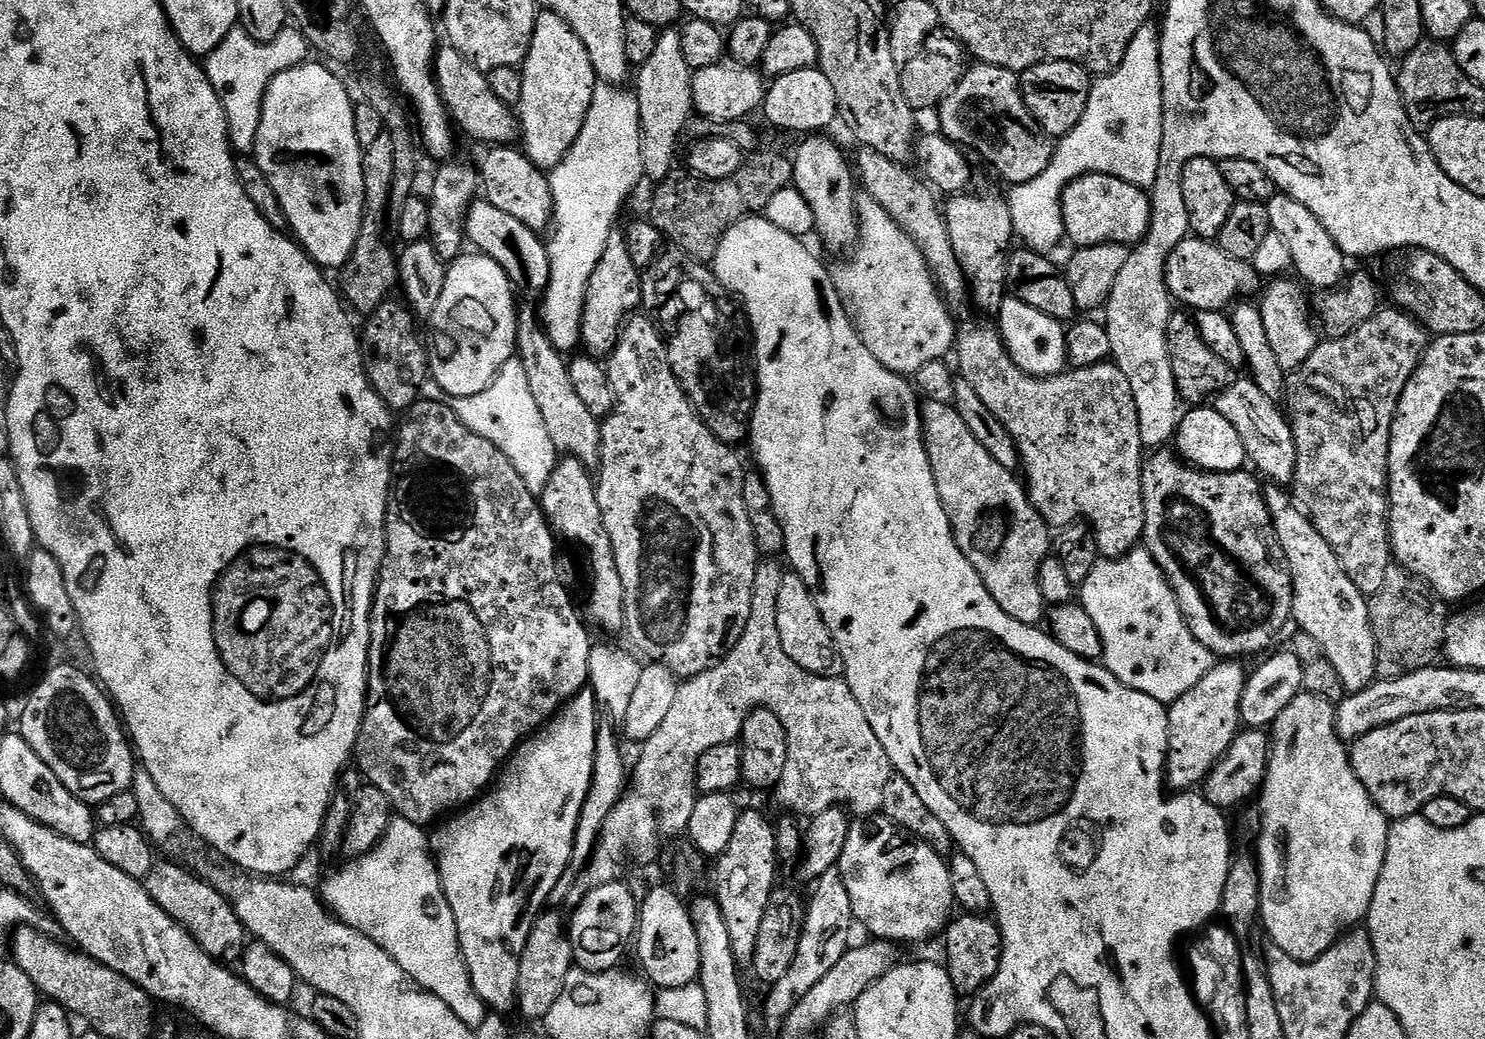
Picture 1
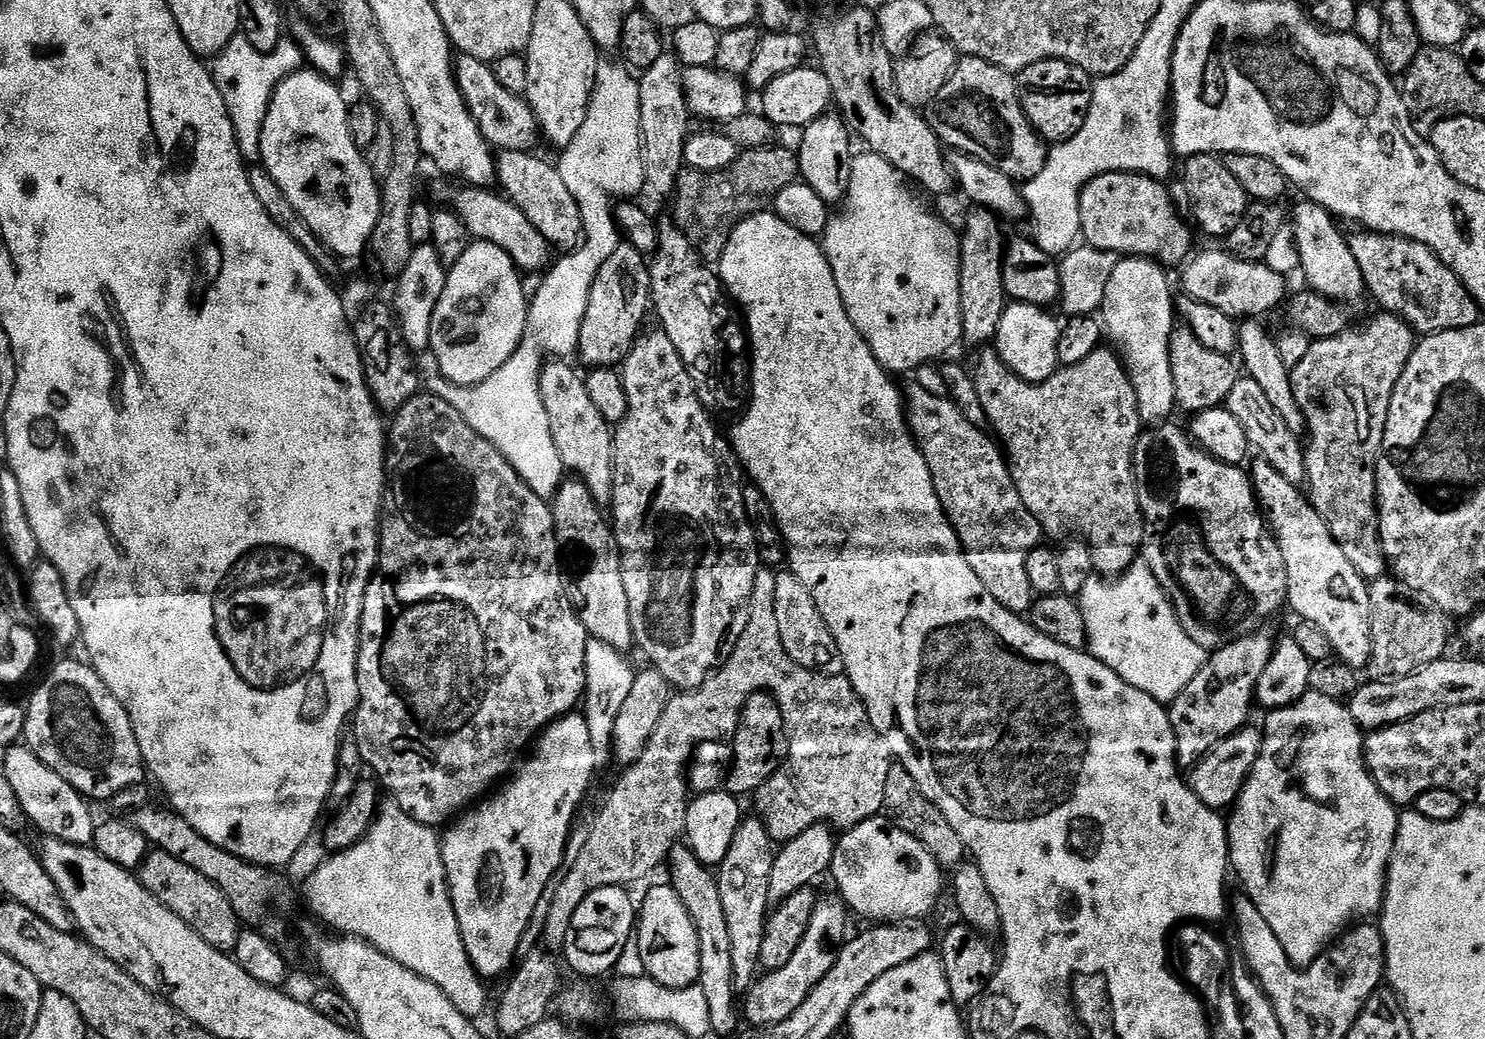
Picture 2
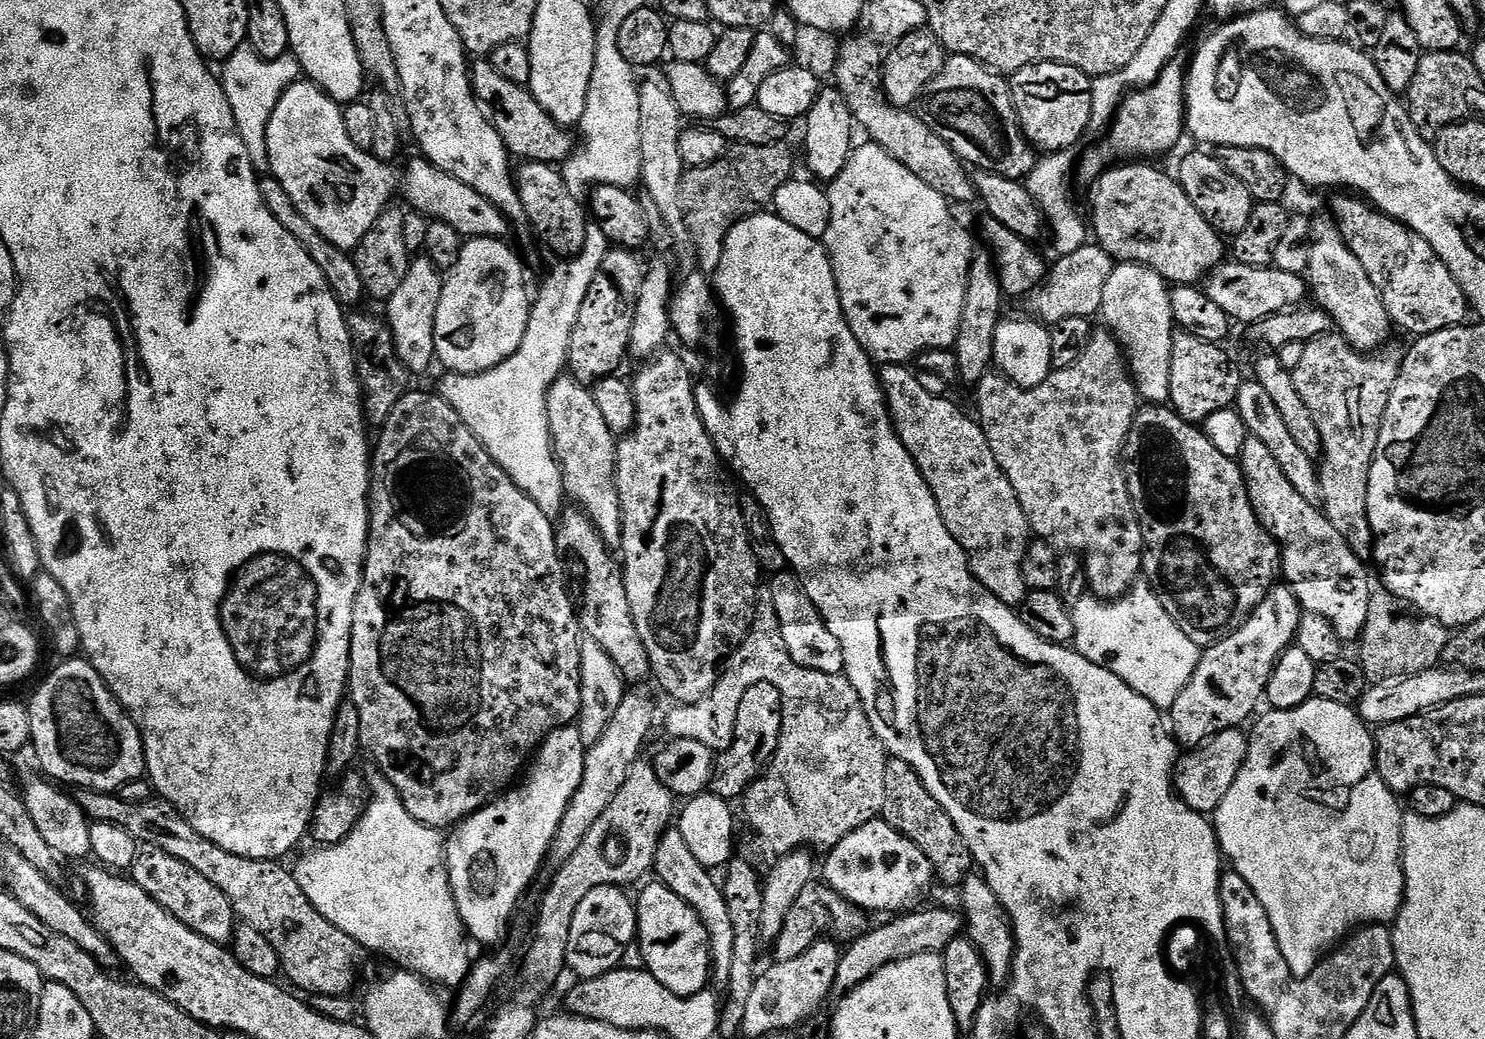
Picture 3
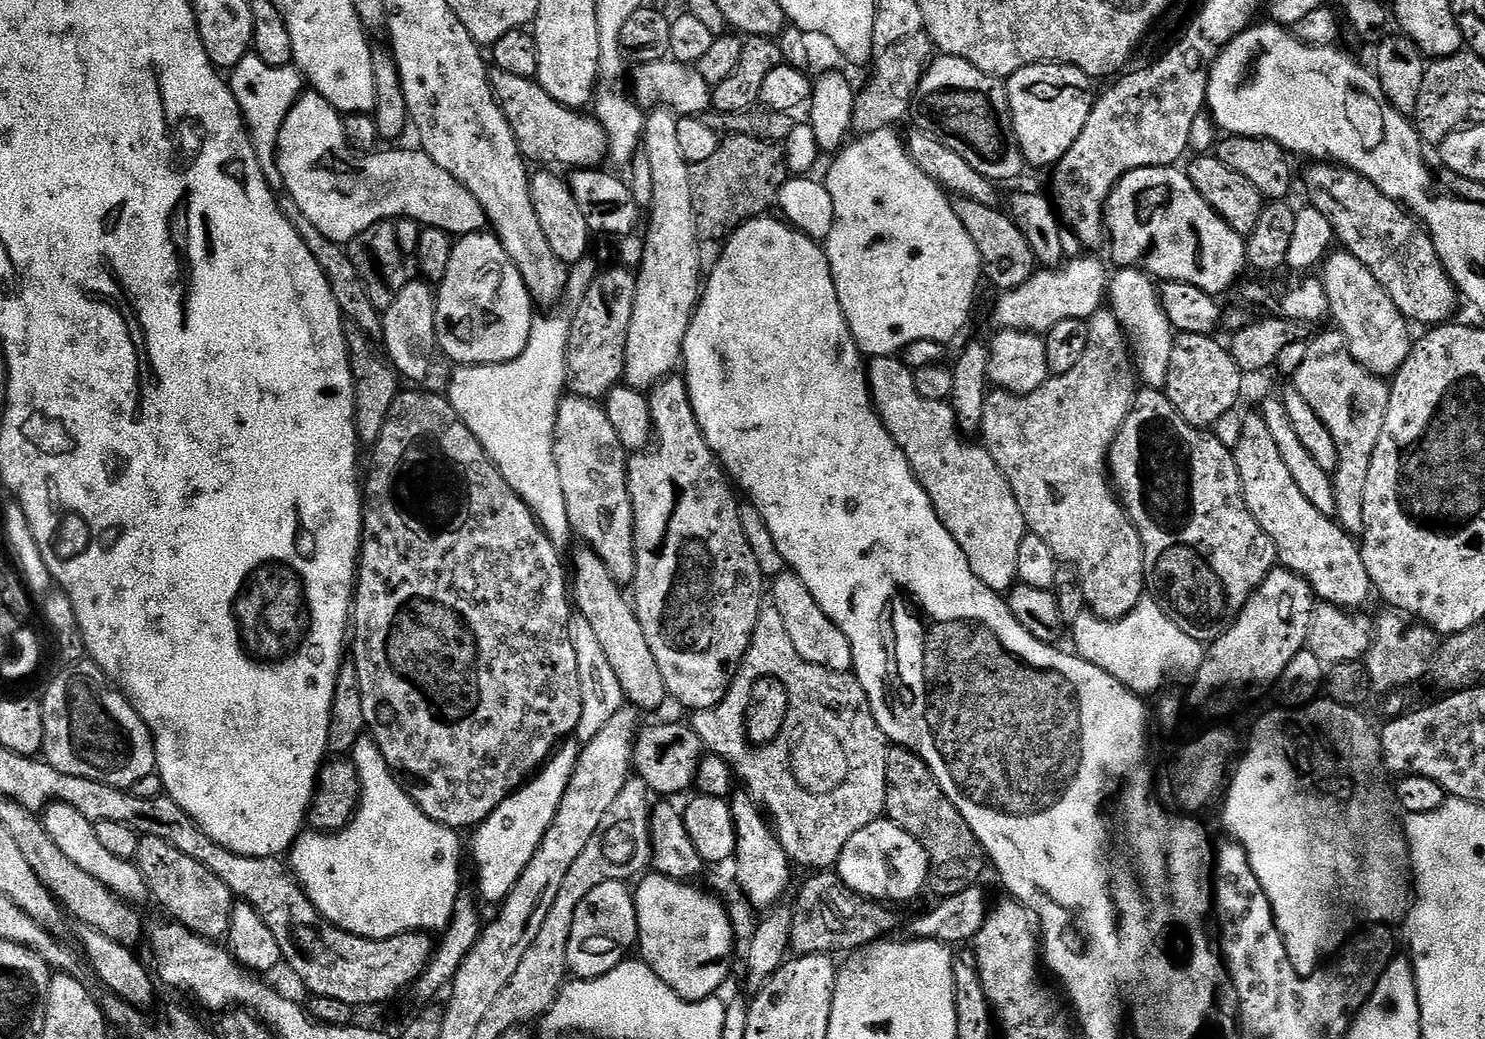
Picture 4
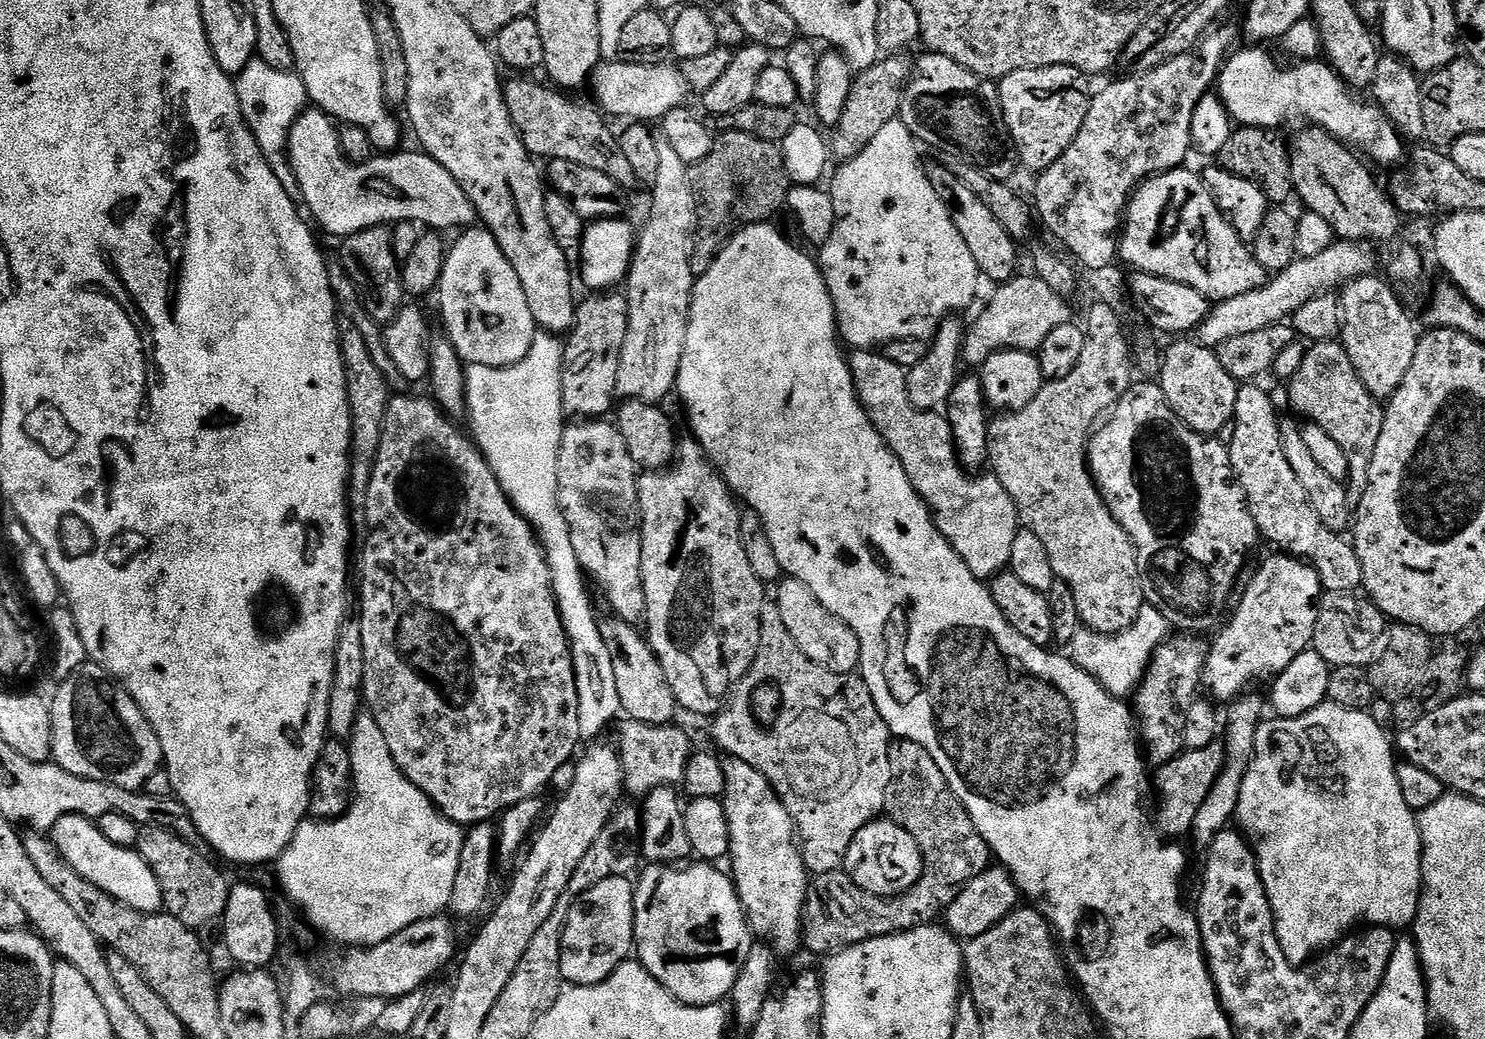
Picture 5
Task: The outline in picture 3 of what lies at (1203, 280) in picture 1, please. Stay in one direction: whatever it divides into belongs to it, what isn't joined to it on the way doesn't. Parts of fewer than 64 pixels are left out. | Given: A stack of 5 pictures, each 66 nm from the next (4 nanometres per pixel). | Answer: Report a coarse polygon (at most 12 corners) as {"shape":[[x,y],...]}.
{"shape":[[1221,262],[1206,291],[1247,326],[1305,303],[1301,274]]}

